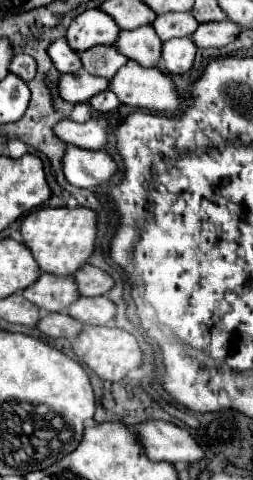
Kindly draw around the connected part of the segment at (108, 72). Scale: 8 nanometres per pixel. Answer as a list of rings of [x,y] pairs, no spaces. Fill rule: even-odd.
[[[97,45],[81,53],[81,63],[91,75],[111,79],[127,63],[127,57],[117,53],[113,45]]]

